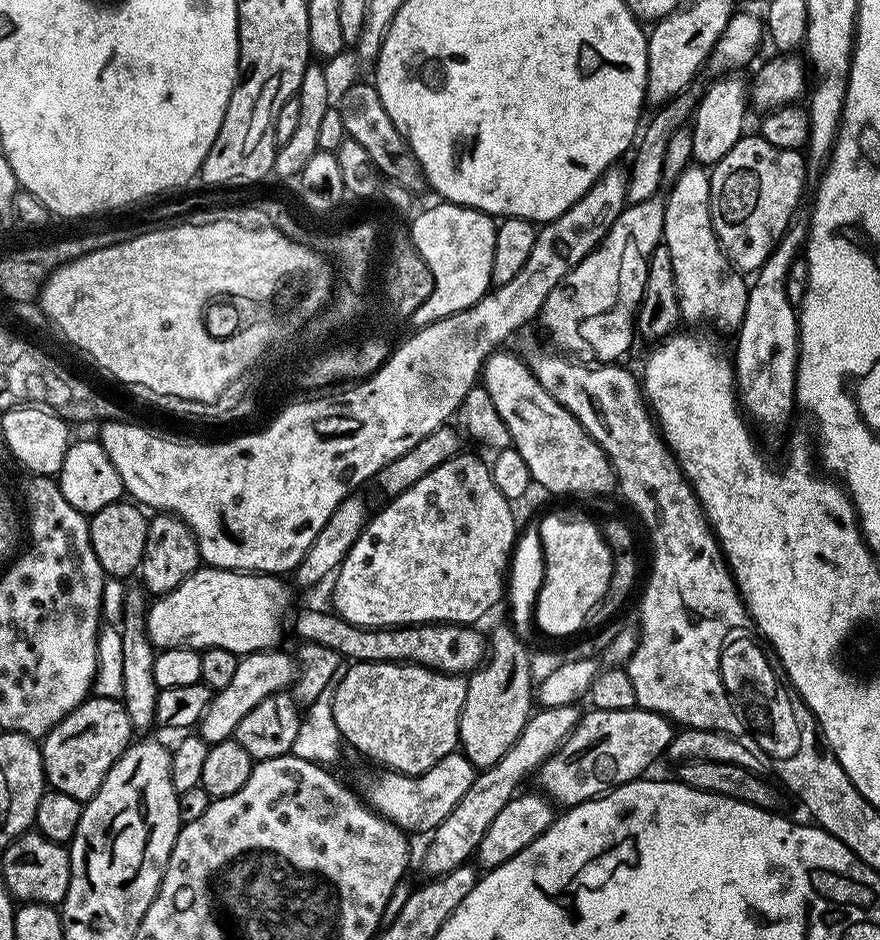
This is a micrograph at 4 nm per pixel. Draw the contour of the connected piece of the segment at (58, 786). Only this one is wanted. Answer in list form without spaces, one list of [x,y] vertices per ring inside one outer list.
[[[93,695],[83,700],[58,726],[54,726],[42,740],[44,779],[54,792],[70,794],[70,798],[87,802],[98,794],[106,774],[118,758],[133,743],[134,729],[124,709],[123,699],[111,700]]]

